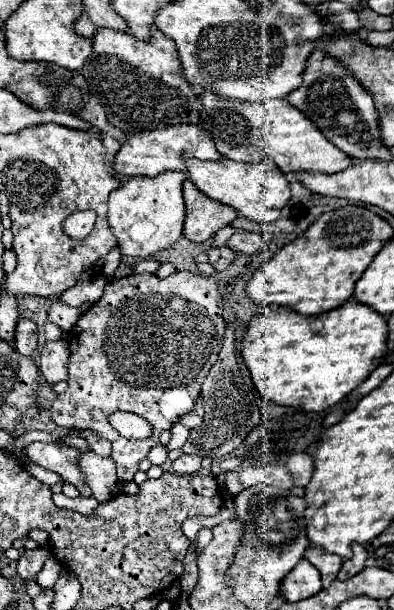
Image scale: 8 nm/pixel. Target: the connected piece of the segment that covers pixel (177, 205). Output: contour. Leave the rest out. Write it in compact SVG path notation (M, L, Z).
M166 171L156 177L130 177L122 187L110 193L108 223L124 255L144 259L162 249L168 249L182 235L184 179L188 179L186 171Z

